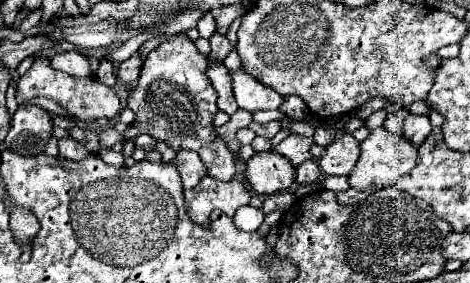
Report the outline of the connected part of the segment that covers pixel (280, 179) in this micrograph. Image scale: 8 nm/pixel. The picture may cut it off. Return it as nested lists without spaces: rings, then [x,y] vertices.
[[[274,151],[256,153],[246,163],[246,181],[258,195],[272,195],[292,187],[296,179],[294,165]]]

